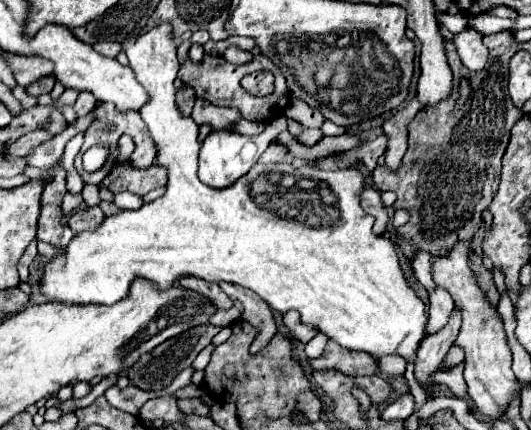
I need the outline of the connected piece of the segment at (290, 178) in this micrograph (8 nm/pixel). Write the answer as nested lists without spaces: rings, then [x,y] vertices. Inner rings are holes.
[[[160,24],[156,28],[152,28],[150,32],[146,32],[144,36],[138,36],[134,44],[126,46],[126,56],[130,60],[130,68],[136,74],[136,80],[144,86],[144,90],[148,92],[150,100],[146,102],[144,108],[140,108],[140,116],[148,126],[148,132],[154,140],[156,146],[156,164],[162,166],[168,172],[168,182],[166,182],[166,194],[150,204],[144,204],[138,210],[120,210],[118,214],[112,216],[104,216],[102,224],[96,230],[86,230],[76,234],[70,244],[66,246],[66,250],[62,254],[56,254],[54,258],[50,258],[44,268],[42,268],[42,276],[38,280],[40,286],[40,294],[48,300],[48,302],[60,302],[60,304],[114,304],[118,300],[122,300],[128,294],[128,288],[132,284],[134,278],[142,276],[152,280],[160,290],[170,288],[180,276],[198,276],[202,280],[208,282],[232,282],[232,284],[240,284],[244,288],[250,288],[252,292],[256,292],[272,310],[286,314],[290,310],[298,310],[302,316],[304,324],[316,326],[322,334],[326,334],[330,340],[334,340],[336,344],[340,344],[346,350],[358,350],[358,352],[366,352],[374,358],[382,358],[388,354],[396,354],[406,358],[405,379],[409,385],[411,394],[415,399],[415,408],[418,411],[427,402],[427,393],[423,389],[414,376],[414,366],[416,366],[416,350],[420,348],[420,342],[426,338],[426,304],[416,296],[416,292],[410,288],[406,274],[400,266],[398,254],[396,254],[396,246],[392,240],[378,236],[372,232],[372,224],[374,218],[370,214],[366,214],[360,208],[360,194],[364,192],[366,186],[366,176],[358,170],[358,168],[346,168],[346,170],[336,170],[336,172],[322,172],[322,170],[314,170],[314,168],[304,168],[304,170],[296,170],[292,164],[282,162],[282,164],[254,164],[252,170],[248,174],[244,174],[240,180],[236,180],[232,186],[224,188],[224,190],[216,190],[206,186],[204,182],[200,182],[198,178],[198,150],[200,150],[200,142],[198,142],[198,124],[190,118],[184,116],[176,104],[176,88],[174,88],[174,80],[178,76],[178,58],[176,58],[176,42],[172,38],[172,26],[170,24]]]

